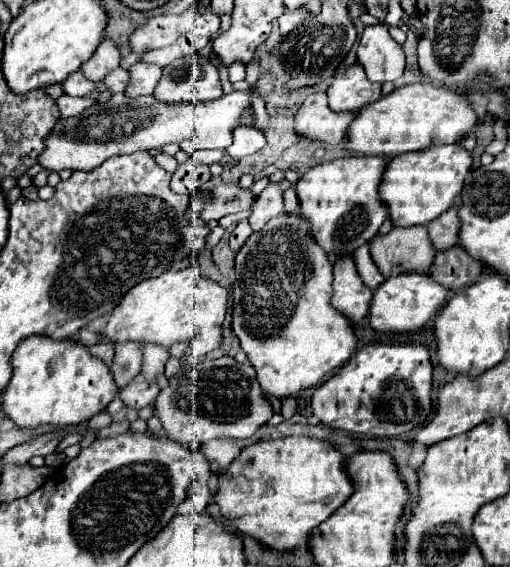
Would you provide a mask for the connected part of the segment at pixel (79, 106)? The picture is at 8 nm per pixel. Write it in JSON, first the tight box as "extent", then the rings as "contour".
{"extent":[56,94,96,118],"contour":[[[64,94],[56,100],[56,104],[60,108],[62,118],[74,118],[74,116],[80,116],[84,110],[88,110],[90,106],[94,106],[96,100],[92,100],[88,96],[86,98],[72,98],[72,96]]]}

